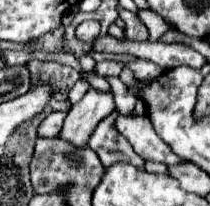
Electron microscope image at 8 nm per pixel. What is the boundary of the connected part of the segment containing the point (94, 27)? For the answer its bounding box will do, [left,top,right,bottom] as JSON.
[77,21,101,43]

